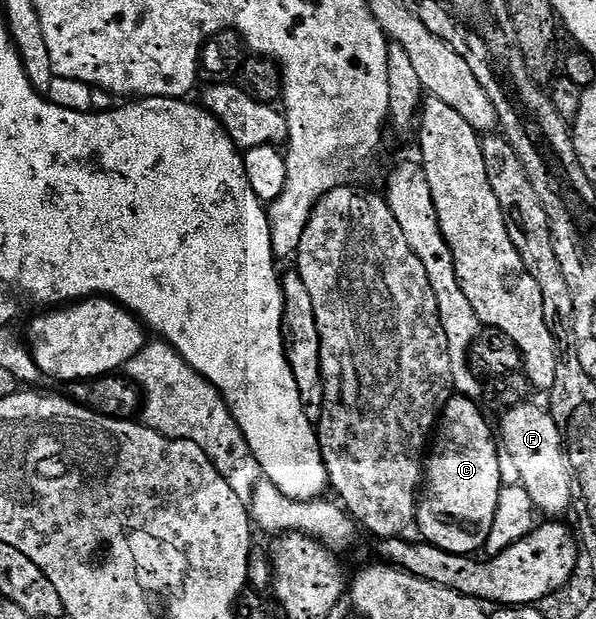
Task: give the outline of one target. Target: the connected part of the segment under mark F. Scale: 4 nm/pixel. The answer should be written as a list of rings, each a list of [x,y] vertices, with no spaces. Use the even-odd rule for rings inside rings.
[[[530,404],[512,405],[501,414],[500,445],[508,461],[510,456],[518,472],[517,480],[528,491],[535,510],[539,514],[547,513],[547,518],[554,519],[569,507],[574,493],[576,497],[576,478],[566,455],[564,434],[554,422],[554,416],[543,406],[541,409]]]

